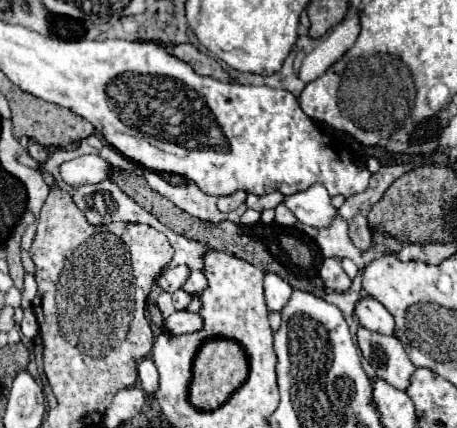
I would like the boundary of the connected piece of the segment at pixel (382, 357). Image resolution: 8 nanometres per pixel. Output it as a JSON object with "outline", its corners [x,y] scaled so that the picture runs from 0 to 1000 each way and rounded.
{"outline":[[[783,766],[783,808],[792,832],[818,855],[827,883],[871,911],[888,911],[897,902],[897,879],[910,860],[867,785],[836,785],[827,776]]]}

